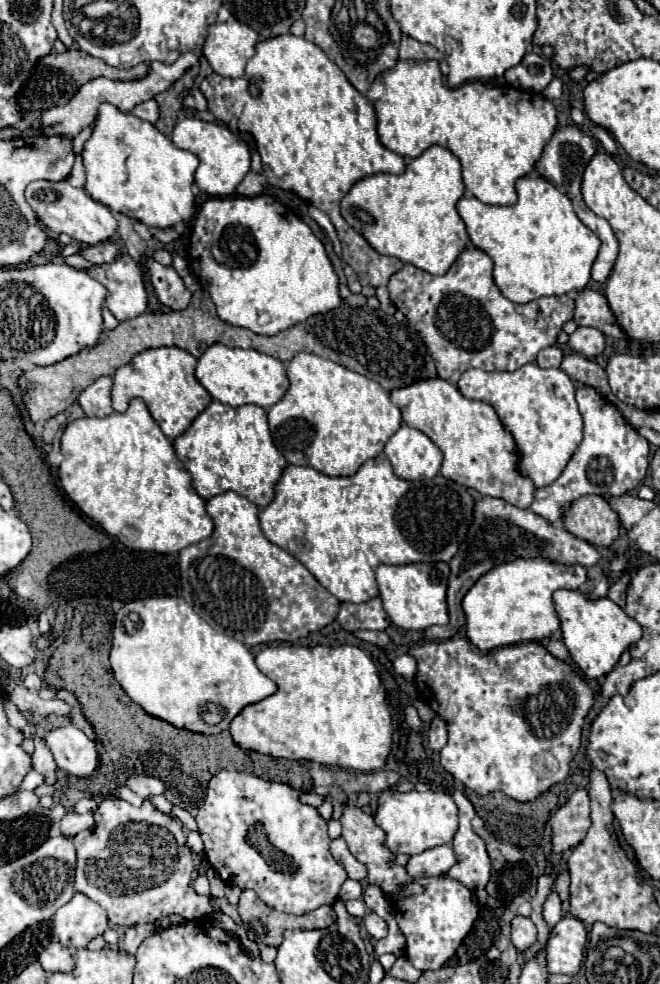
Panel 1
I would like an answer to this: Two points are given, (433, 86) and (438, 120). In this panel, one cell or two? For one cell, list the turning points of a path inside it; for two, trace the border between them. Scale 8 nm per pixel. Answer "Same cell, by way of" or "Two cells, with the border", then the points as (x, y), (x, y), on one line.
Same cell, by way of (447, 105)

